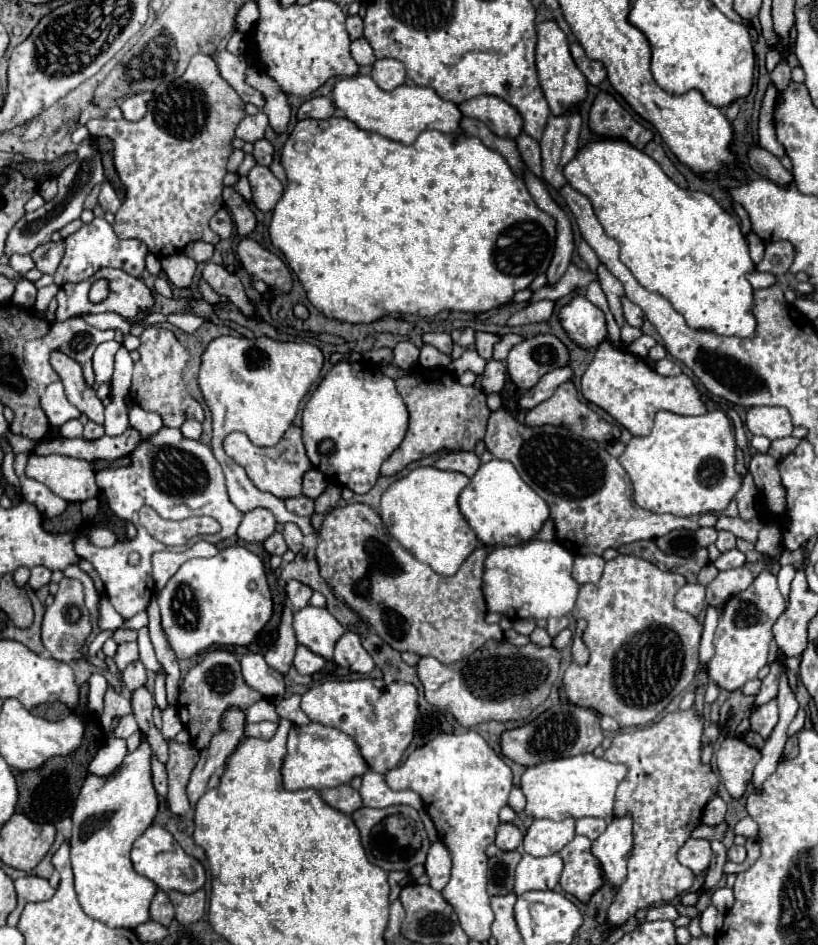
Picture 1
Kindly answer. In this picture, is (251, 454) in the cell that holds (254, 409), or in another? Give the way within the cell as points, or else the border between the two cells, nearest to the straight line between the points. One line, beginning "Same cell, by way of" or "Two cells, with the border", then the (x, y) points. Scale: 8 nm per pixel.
Two cells, with the border (225, 439), (231, 433), (241, 432), (245, 433), (259, 447), (273, 447), (293, 424)

